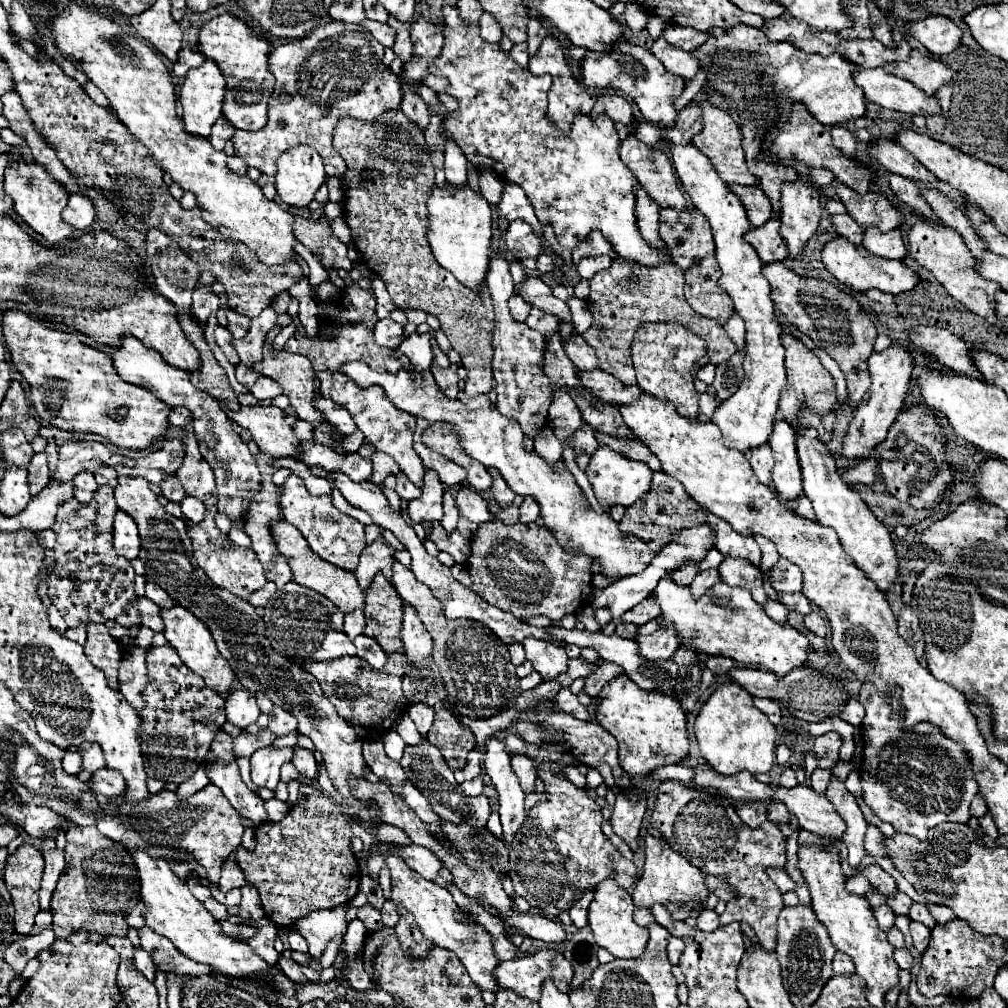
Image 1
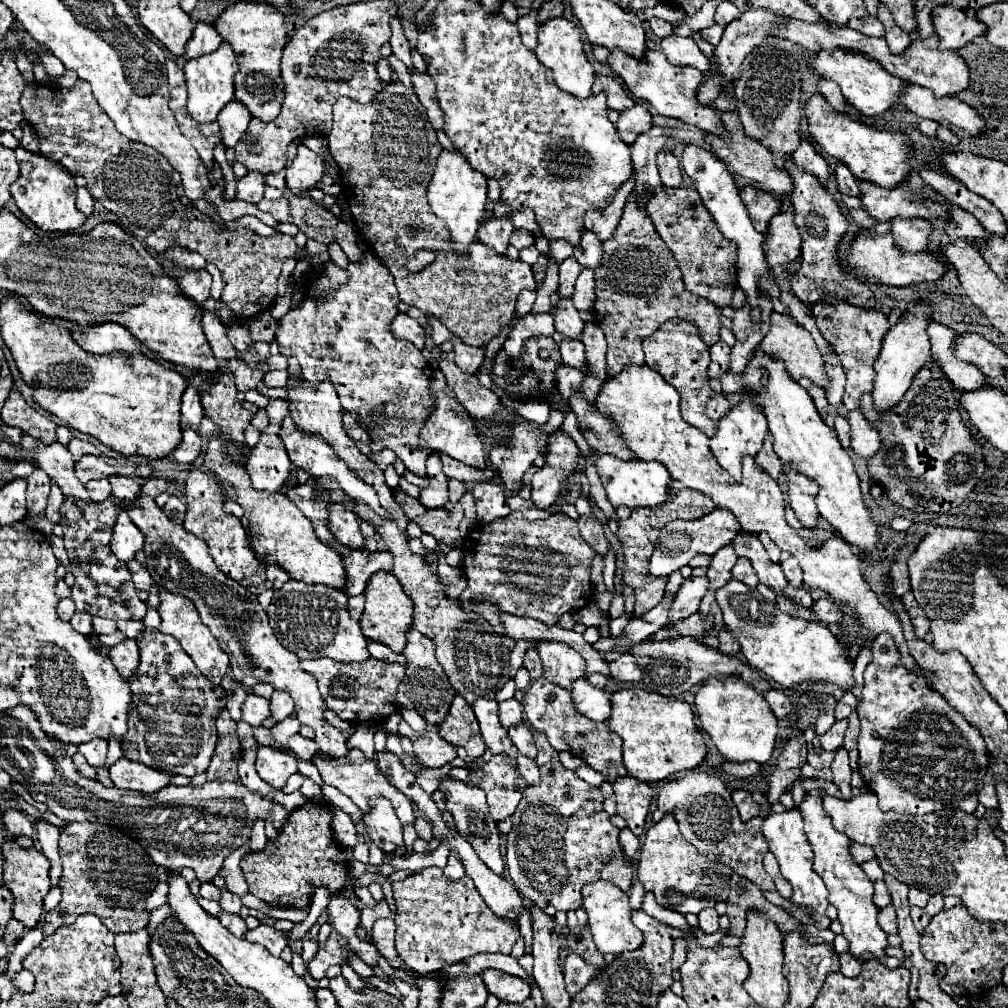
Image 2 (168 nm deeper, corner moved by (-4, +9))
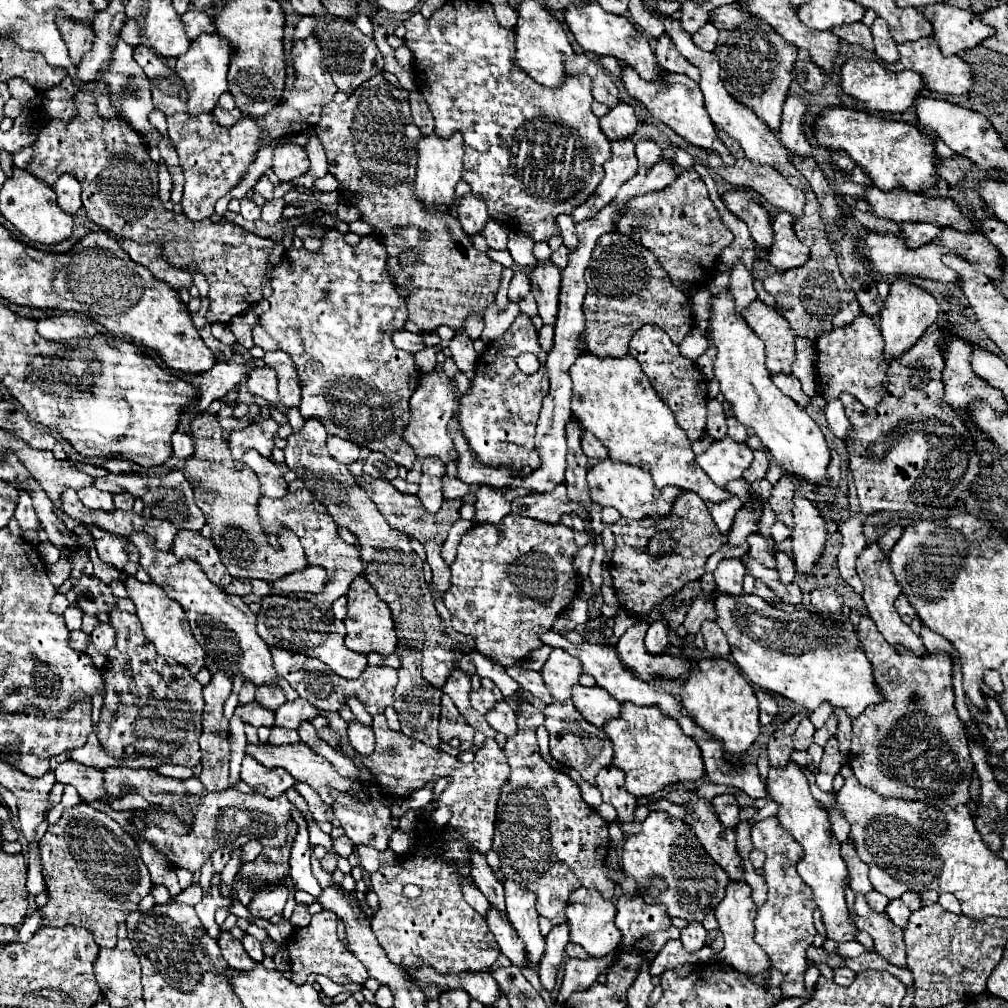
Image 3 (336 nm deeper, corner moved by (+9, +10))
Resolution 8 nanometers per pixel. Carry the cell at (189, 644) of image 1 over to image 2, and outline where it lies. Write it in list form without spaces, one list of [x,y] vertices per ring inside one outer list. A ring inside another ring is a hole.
[[[160,590],[160,608],[158,608],[158,614],[162,618],[162,624],[160,624],[158,630],[162,634],[174,636],[182,644],[184,652],[194,660],[194,664],[198,666],[198,670],[210,682],[220,684],[222,678],[230,672],[230,660],[228,660],[226,652],[218,646],[216,638],[210,634],[210,630],[206,630],[206,626],[200,622],[200,616],[194,610],[194,604],[188,598],[182,598],[180,594],[170,594],[166,590]]]

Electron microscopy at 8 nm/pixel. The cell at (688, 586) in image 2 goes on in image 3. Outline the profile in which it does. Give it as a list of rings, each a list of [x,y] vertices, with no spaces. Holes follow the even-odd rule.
[[[657,621],[649,627],[645,637],[645,649],[651,655],[661,655],[667,649],[667,625],[663,621]]]

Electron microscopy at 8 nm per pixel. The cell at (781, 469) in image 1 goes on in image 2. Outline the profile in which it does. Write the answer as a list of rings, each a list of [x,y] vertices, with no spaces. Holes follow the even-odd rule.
[[[784,462],[784,474],[788,476],[790,508],[794,510],[794,514],[798,516],[798,520],[804,526],[814,528],[816,518],[818,518],[818,508],[814,502],[814,496],[818,494],[818,484],[812,478],[794,470],[792,464],[788,464],[788,462]]]

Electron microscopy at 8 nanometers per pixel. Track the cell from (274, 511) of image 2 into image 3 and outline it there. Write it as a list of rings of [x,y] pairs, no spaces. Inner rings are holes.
[[[197,415],[191,423],[191,435],[195,443],[195,453],[185,461],[185,477],[193,487],[195,503],[203,511],[207,525],[211,527],[211,541],[219,551],[227,573],[241,581],[263,579],[273,583],[293,571],[307,567],[301,543],[293,533],[281,537],[283,549],[269,549],[261,525],[257,525],[257,501],[261,497],[261,483],[257,475],[243,463],[235,461],[227,439],[221,437],[221,425],[217,415]]]

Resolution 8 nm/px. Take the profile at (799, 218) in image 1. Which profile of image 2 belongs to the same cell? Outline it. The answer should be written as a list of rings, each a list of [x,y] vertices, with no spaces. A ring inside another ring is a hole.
[[[802,140],[800,148],[792,154],[792,162],[800,168],[804,168],[806,172],[814,174],[818,178],[818,182],[828,182],[828,166],[826,166],[826,160],[812,148],[810,142]]]

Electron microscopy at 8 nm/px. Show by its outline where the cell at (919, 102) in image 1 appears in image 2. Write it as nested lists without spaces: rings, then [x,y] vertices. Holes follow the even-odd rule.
[[[908,84],[900,90],[898,102],[920,118],[930,118],[938,124],[948,126],[960,138],[976,136],[982,132],[982,122],[978,114],[956,96],[936,98],[928,88]]]

